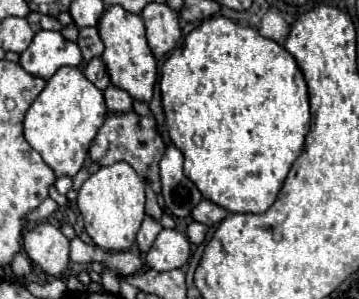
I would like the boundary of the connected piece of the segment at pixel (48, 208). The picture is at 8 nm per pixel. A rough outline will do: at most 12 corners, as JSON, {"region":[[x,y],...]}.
{"region":[[47,198],[35,212],[27,222],[37,224],[47,220],[59,206]]}

